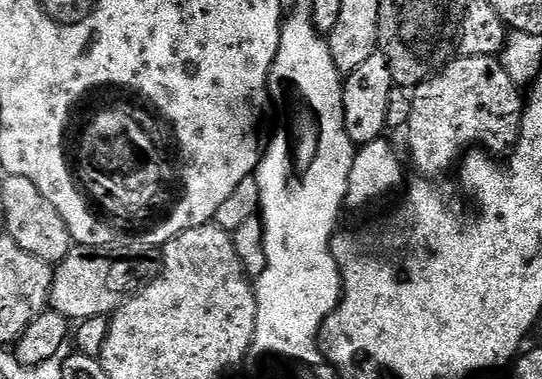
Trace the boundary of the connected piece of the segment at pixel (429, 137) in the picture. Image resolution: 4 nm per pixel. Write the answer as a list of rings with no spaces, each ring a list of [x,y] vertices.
[[[462,54],[450,59],[444,69],[413,87],[412,114],[408,125],[410,154],[429,179],[446,174],[474,147],[502,156],[514,149],[522,134],[524,94],[494,56]]]

